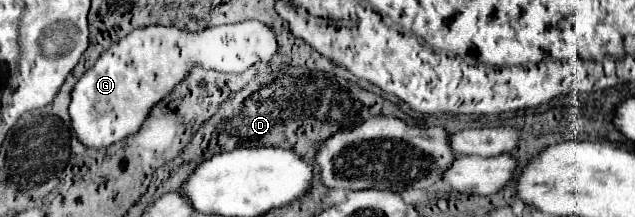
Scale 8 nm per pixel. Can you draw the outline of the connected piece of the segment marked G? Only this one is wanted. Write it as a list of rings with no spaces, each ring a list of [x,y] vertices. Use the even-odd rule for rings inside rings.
[[[257,20],[205,26],[197,32],[161,24],[135,28],[109,46],[73,86],[69,104],[71,128],[83,146],[95,150],[107,148],[135,134],[153,106],[169,96],[193,68],[239,74],[253,64],[269,62],[275,52],[277,40],[273,30]]]

